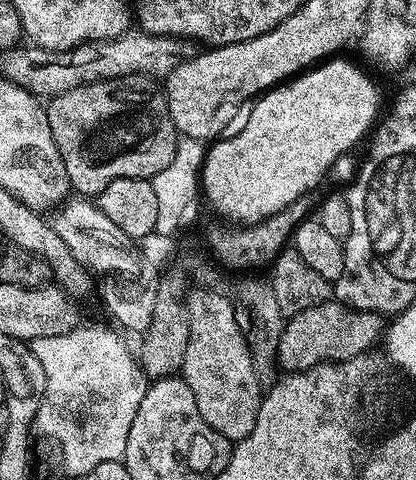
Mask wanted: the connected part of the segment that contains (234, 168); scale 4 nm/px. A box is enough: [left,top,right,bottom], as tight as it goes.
[200,57,380,225]

